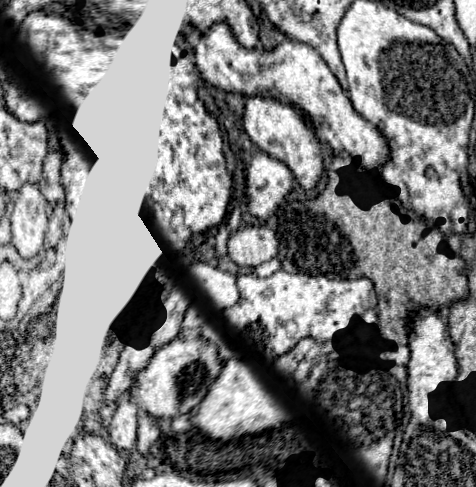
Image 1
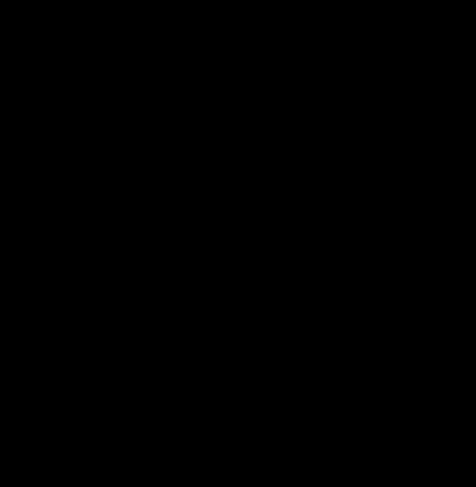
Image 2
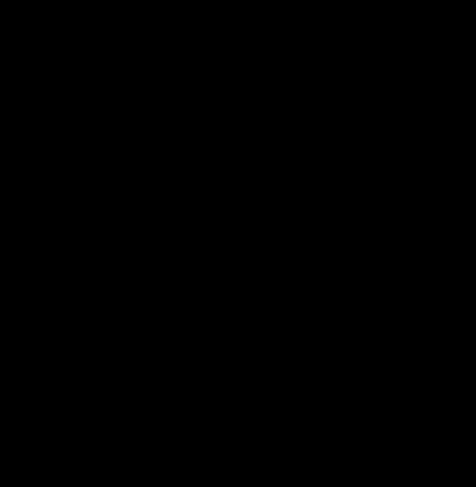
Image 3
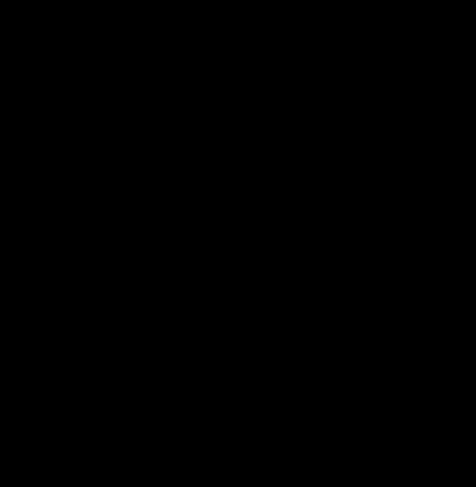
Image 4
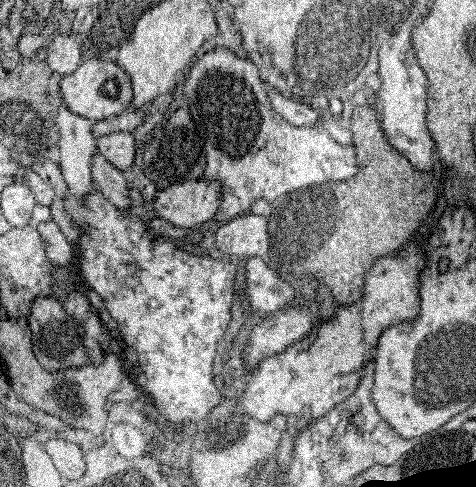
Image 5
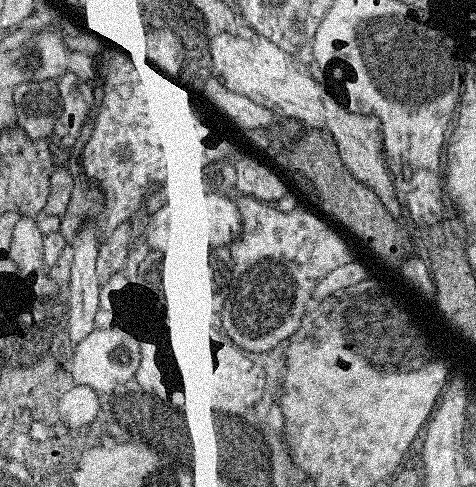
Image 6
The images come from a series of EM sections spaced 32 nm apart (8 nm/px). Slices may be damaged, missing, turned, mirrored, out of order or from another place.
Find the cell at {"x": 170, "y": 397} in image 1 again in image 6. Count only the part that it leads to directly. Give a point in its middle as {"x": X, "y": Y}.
{"x": 108, "y": 358}

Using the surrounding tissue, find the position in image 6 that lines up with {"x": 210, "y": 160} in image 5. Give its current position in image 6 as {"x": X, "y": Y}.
{"x": 239, "y": 263}

